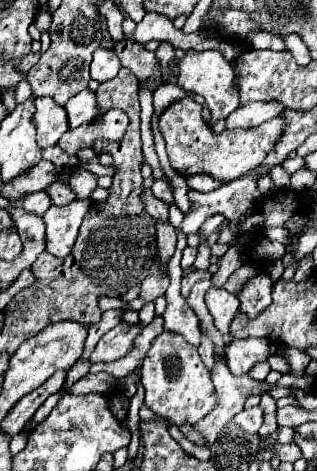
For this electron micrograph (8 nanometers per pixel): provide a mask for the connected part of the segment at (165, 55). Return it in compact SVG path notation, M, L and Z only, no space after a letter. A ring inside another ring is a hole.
M163 41L161 43L161 47L157 49L157 59L159 59L159 65L161 65L161 69L163 69L163 83L169 83L169 77L171 77L171 71L169 71L169 65L171 65L171 61L173 61L173 57L175 57L175 51L173 51L173 45L171 43L167 43L167 41Z

